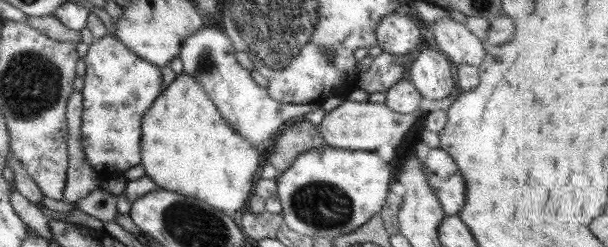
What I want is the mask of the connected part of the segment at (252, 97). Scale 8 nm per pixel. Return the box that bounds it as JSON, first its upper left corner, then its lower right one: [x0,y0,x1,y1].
[177,24,320,147]

